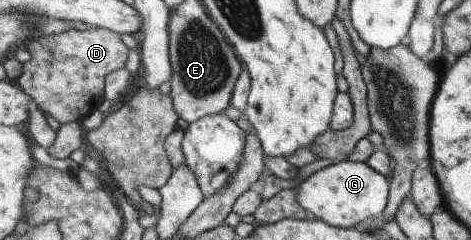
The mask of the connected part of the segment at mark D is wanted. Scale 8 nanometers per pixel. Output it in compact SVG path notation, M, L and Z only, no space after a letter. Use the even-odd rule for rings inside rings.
M109 29L65 31L64 33L37 34L25 44L31 60L23 64L17 83L36 102L41 112L51 116L61 125L83 120L105 99L107 75L123 69L129 48L123 44L119 33Z

